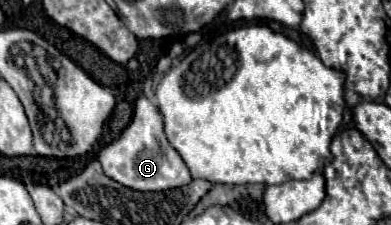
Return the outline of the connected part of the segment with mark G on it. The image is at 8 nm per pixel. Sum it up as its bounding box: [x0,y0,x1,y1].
[98,96,192,192]

